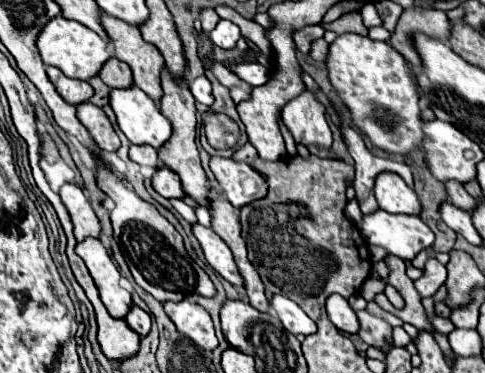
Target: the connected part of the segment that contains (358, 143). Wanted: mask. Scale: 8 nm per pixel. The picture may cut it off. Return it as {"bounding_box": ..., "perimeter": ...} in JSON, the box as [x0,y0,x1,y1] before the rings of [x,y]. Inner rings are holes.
{"bounding_box":[341,124,403,214],"perimeter":[[[341,124],[343,126],[343,138],[349,146],[349,154],[353,156],[355,160],[355,180],[353,180],[353,188],[355,188],[355,196],[361,204],[361,212],[367,214],[367,212],[375,212],[377,210],[377,202],[375,202],[375,196],[373,196],[373,178],[383,172],[383,170],[391,170],[391,172],[397,172],[395,166],[397,164],[403,164],[403,162],[395,162],[395,160],[383,160],[383,158],[377,158],[373,154],[367,152],[359,132],[347,124]]]}

